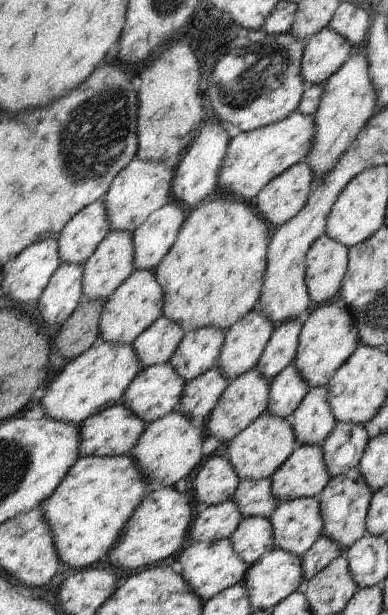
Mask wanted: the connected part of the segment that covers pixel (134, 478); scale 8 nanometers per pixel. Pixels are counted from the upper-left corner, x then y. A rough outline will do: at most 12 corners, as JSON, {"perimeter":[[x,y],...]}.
{"perimeter":[[128,455],[79,457],[39,504],[59,561],[105,560],[145,496]]}

